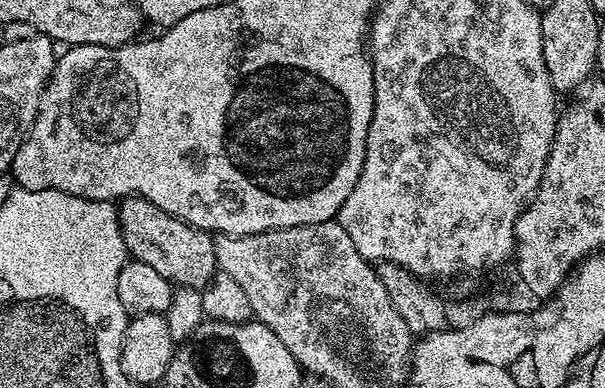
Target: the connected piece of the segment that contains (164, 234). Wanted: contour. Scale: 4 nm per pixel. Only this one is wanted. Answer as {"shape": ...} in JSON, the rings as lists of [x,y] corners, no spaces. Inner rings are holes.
{"shape":[[[141,196],[119,201],[118,215],[129,257],[146,262],[146,266],[158,270],[158,274],[171,280],[173,285],[202,290],[216,275],[216,242],[209,233],[191,228],[186,222],[166,214],[166,210],[158,210],[158,206]]]}

